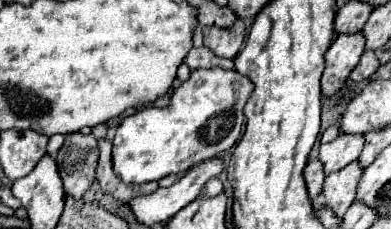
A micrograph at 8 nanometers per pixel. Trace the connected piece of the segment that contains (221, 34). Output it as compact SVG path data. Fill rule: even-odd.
M236 20L230 28L204 28L204 46L214 50L220 58L234 58L244 42L246 24L244 20Z

